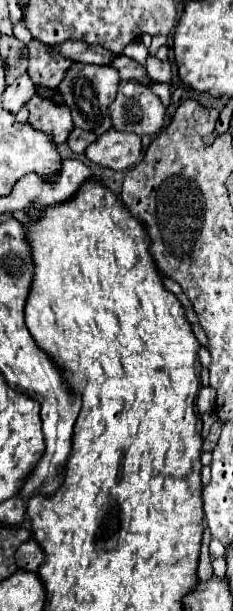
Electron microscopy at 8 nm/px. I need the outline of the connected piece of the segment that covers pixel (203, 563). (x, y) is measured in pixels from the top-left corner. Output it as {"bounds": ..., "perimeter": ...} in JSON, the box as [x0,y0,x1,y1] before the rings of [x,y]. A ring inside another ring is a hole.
{"bounds":[199,529,213,581],"perimeter":[[[207,529],[203,533],[203,547],[201,547],[201,555],[199,555],[199,579],[201,581],[209,581],[211,575],[213,575],[213,565],[211,565],[211,557],[209,557],[209,541],[211,537],[207,535]]]}

